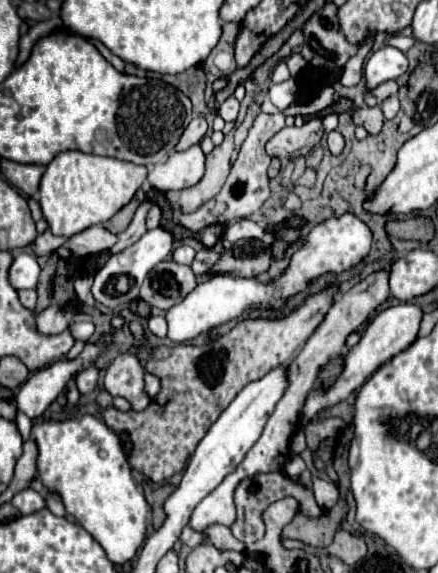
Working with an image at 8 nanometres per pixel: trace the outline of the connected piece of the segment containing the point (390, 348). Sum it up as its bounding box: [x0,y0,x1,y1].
[300,303,422,423]

